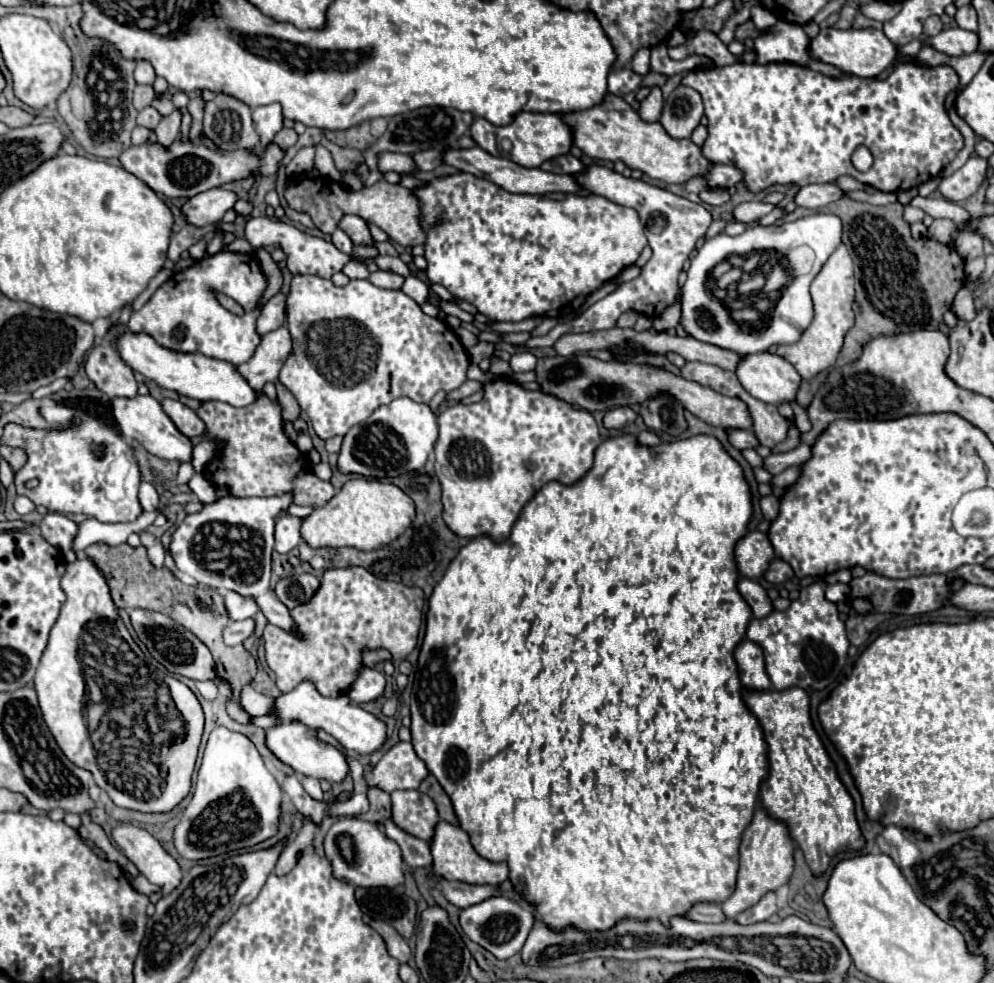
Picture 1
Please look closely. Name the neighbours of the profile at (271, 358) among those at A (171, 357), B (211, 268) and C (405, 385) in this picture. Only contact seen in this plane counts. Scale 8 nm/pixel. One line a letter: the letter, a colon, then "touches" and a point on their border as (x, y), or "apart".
A: touches (247, 380)
B: touches (253, 352)
C: touches (289, 354)

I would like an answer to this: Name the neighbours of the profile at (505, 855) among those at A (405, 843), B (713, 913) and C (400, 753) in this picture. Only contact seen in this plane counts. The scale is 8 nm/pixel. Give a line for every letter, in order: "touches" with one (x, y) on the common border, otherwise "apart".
A: apart
B: touches (700, 901)
C: touches (420, 757)

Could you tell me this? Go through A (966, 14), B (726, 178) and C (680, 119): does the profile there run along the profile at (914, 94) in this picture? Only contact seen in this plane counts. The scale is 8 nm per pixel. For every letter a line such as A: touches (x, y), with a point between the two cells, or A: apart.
A: apart
B: touches (734, 166)
C: touches (698, 94)

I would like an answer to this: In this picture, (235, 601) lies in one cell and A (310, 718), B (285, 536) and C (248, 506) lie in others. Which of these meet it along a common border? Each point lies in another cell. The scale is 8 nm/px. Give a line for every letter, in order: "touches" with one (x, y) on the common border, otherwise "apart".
A: apart
B: apart
C: touches (248, 596)

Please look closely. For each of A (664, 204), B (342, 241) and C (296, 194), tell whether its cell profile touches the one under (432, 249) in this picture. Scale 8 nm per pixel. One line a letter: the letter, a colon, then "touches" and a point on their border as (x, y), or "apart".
A: touches (626, 206)
B: apart
C: touches (421, 215)

